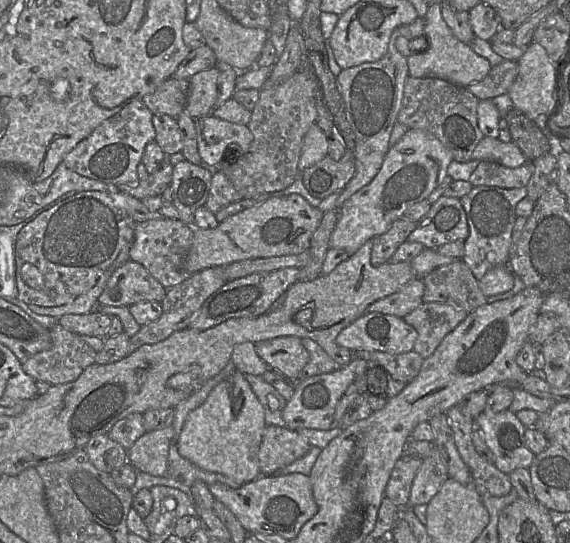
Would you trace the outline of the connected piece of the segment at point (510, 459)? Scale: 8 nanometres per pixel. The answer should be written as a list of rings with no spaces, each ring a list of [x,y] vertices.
[[[509,409],[500,413],[482,412],[475,419],[475,427],[482,431],[485,442],[494,455],[494,465],[509,475],[517,468],[529,469],[535,455],[527,448],[524,433],[526,427]]]

